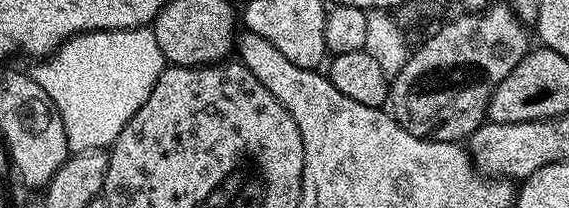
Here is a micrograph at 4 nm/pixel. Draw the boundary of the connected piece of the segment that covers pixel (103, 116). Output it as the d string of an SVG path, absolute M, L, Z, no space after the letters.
M152 27L113 28L109 32L82 32L69 37L56 53L42 59L31 75L43 90L55 102L59 110L59 118L63 118L63 130L67 130L67 142L70 153L86 152L96 148L108 149L119 138L123 126L131 122L131 118L147 102L151 90L155 90L155 82L159 82L161 73L167 67L163 50L159 50L159 42L155 42Z

